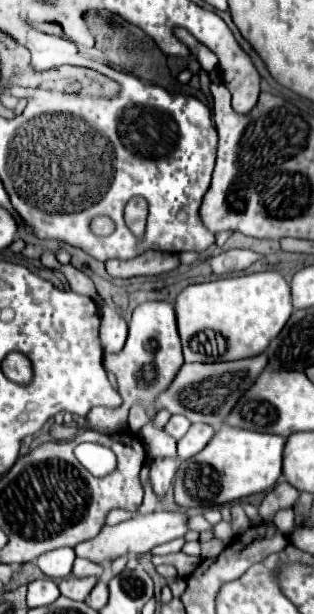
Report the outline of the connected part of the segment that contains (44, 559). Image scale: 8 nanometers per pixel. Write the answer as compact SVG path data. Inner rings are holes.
M65 547L65 549L55 549L49 553L43 553L37 559L37 565L47 577L63 579L63 577L71 575L73 561L75 561L75 551L71 547Z

